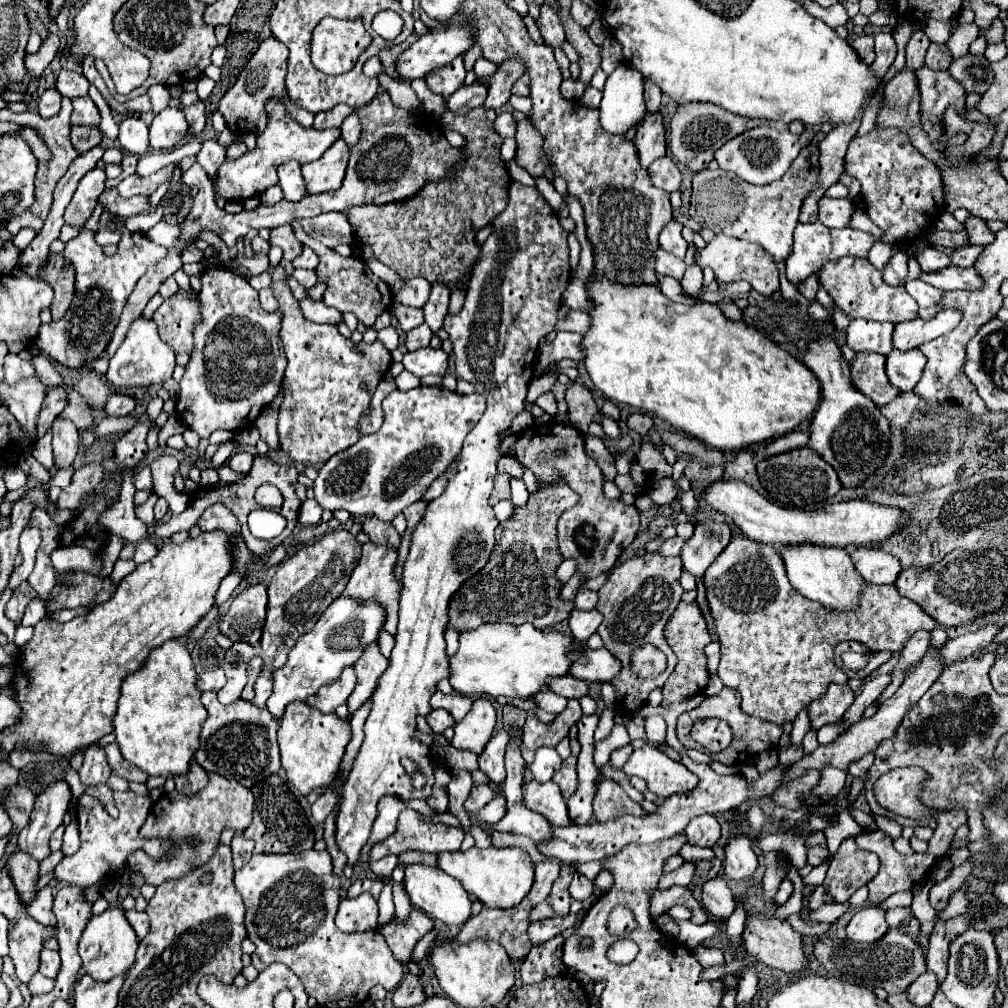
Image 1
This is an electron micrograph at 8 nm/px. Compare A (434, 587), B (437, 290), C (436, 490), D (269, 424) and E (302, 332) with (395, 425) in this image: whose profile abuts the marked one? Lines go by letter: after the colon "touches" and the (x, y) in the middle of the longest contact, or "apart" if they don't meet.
A: touches (475, 425)
B: apart
C: touches (437, 479)
D: apart
E: touches (339, 451)

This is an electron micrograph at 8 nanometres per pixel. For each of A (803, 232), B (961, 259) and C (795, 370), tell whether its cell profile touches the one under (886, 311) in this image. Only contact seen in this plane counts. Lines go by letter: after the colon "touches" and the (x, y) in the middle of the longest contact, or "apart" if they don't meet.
A: touches (840, 258)
B: apart
C: apart

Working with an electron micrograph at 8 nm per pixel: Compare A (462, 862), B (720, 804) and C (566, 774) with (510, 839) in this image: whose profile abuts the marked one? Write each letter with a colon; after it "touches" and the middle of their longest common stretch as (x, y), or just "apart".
A: touches (517, 847)
B: touches (540, 851)
C: apart

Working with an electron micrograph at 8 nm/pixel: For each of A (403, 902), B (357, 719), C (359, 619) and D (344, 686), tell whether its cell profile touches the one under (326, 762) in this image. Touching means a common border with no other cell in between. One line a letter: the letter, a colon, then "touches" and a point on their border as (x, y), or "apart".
A: apart
B: touches (345, 748)
C: touches (288, 704)
D: touches (318, 708)

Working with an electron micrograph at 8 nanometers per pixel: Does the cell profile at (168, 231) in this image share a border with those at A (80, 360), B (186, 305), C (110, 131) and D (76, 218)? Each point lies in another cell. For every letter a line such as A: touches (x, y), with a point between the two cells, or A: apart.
A: touches (155, 242)
B: apart
C: apart
D: apart

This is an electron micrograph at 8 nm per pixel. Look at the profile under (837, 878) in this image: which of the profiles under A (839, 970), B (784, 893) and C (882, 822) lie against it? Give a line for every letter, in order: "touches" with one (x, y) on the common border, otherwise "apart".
A: apart
B: apart
C: apart

